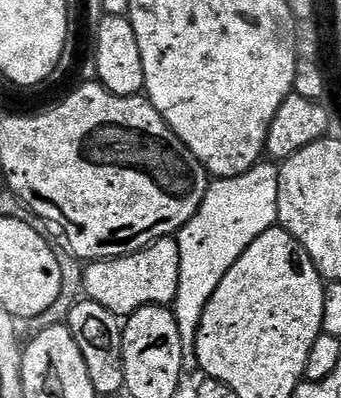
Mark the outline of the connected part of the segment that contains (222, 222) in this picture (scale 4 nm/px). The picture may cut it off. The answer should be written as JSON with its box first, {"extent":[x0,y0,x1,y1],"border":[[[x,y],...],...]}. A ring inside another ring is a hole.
{"extent":[172,159,279,366],"border":[[[262,159],[243,175],[210,180],[207,191],[191,219],[176,234],[179,247],[179,291],[172,303],[175,323],[179,323],[179,339],[183,339],[186,366],[197,363],[197,332],[203,323],[203,311],[215,295],[215,287],[223,283],[223,275],[235,267],[235,259],[255,243],[263,231],[278,224],[279,168],[272,160]]]}

